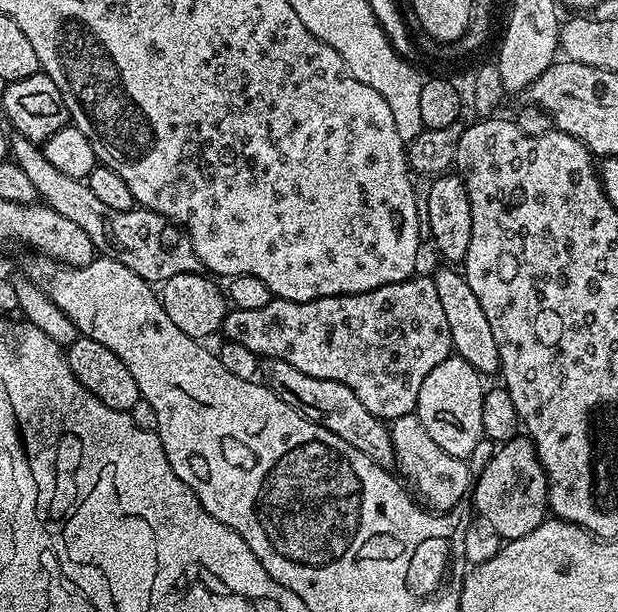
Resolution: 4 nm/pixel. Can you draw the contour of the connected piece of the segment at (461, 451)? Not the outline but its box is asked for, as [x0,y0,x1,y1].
[415,357,485,459]

